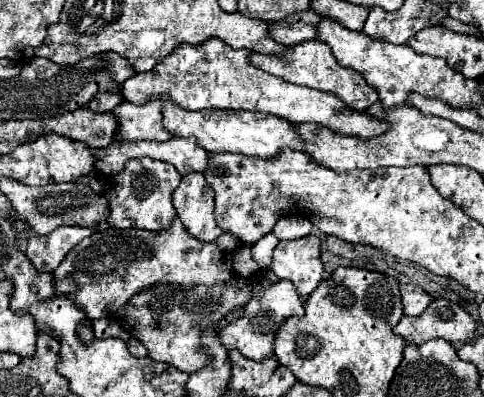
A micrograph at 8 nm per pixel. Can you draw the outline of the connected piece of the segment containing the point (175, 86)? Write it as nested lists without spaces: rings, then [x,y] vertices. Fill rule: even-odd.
[[[212,37],[202,45],[178,45],[174,53],[164,57],[152,71],[136,73],[122,85],[124,99],[132,103],[148,103],[152,97],[166,93],[172,101],[188,111],[198,109],[242,109],[242,111],[262,111],[292,123],[320,123],[332,127],[336,133],[372,137],[384,133],[384,121],[376,121],[366,113],[350,111],[342,101],[328,93],[320,93],[312,87],[300,87],[284,83],[284,79],[274,77],[262,69],[248,63],[248,49],[232,49],[224,41]]]

